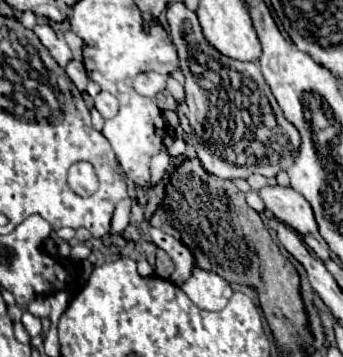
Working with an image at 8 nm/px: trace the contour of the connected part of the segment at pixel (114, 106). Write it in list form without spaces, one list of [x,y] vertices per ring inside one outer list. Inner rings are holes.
[[[99,92],[95,96],[95,108],[101,112],[101,116],[107,120],[107,118],[113,118],[117,112],[119,112],[119,102],[113,94],[109,92]]]

